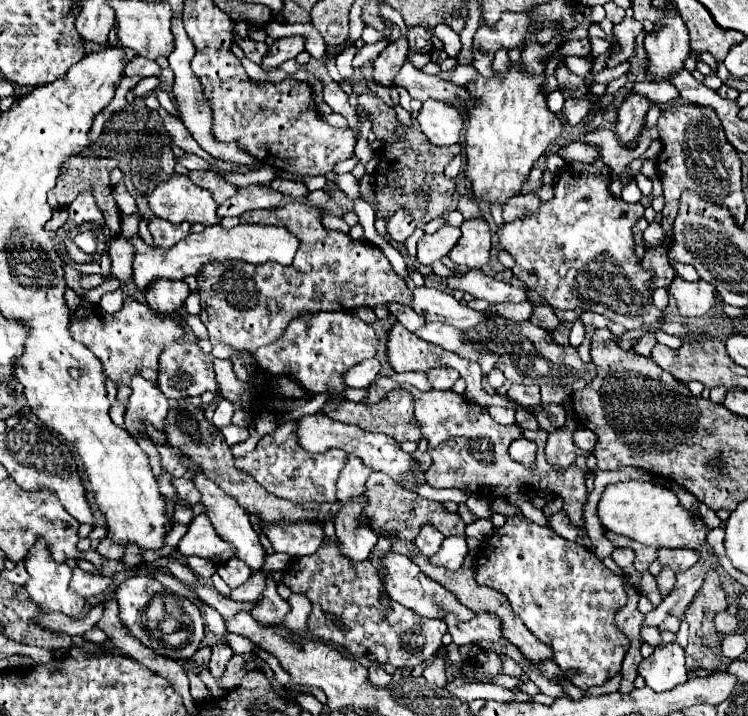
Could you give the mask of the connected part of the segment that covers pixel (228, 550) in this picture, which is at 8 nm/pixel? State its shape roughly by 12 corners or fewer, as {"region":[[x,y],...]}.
{"region":[[208,516],[188,524],[178,544],[182,556],[214,564],[232,558],[234,547],[220,540]]}

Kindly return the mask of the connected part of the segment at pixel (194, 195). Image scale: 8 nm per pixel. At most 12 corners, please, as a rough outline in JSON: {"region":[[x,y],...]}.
{"region":[[174,172],[148,192],[150,210],[172,224],[218,224],[208,190]]}

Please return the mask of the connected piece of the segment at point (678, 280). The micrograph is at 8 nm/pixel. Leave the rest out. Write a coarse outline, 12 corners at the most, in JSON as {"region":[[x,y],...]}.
{"region":[[674,276],[668,292],[688,320],[708,314],[716,288]]}

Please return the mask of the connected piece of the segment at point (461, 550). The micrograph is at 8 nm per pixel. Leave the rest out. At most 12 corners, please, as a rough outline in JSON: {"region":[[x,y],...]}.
{"region":[[444,538],[430,558],[448,570],[462,568],[468,554],[466,538]]}

